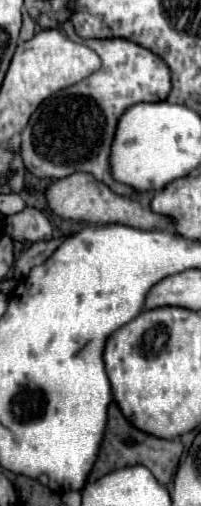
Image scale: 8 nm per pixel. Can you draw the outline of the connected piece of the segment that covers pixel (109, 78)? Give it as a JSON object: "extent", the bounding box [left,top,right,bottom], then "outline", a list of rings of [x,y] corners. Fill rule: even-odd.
{"extent":[21,23,171,197],"outline":[[[73,23],[63,25],[71,41],[83,43],[101,57],[101,67],[81,83],[75,83],[39,105],[21,137],[21,159],[25,169],[39,179],[59,179],[77,171],[91,173],[97,181],[109,185],[113,193],[135,197],[135,189],[113,181],[109,173],[109,149],[113,133],[123,111],[141,101],[165,101],[171,91],[169,67],[149,49],[127,39],[81,39]]]}

